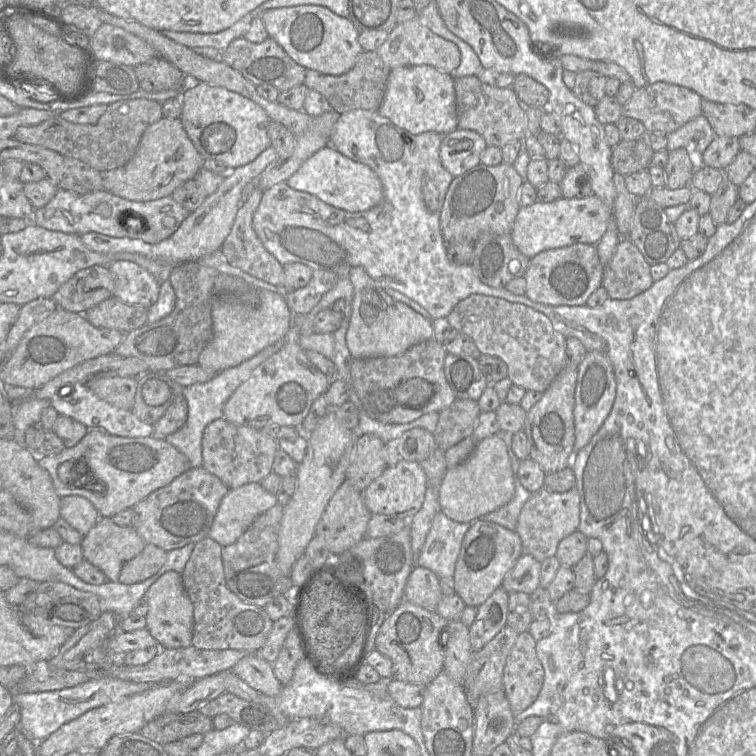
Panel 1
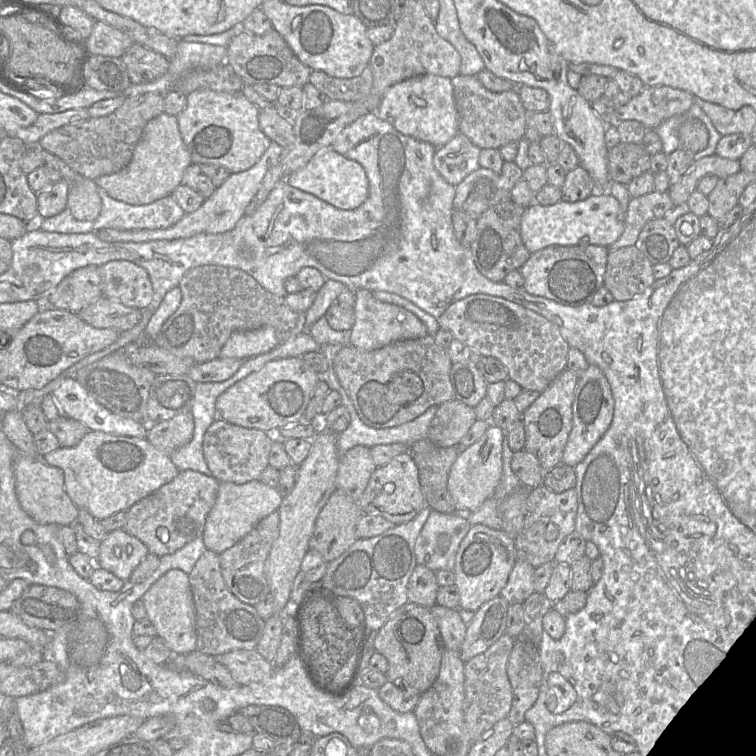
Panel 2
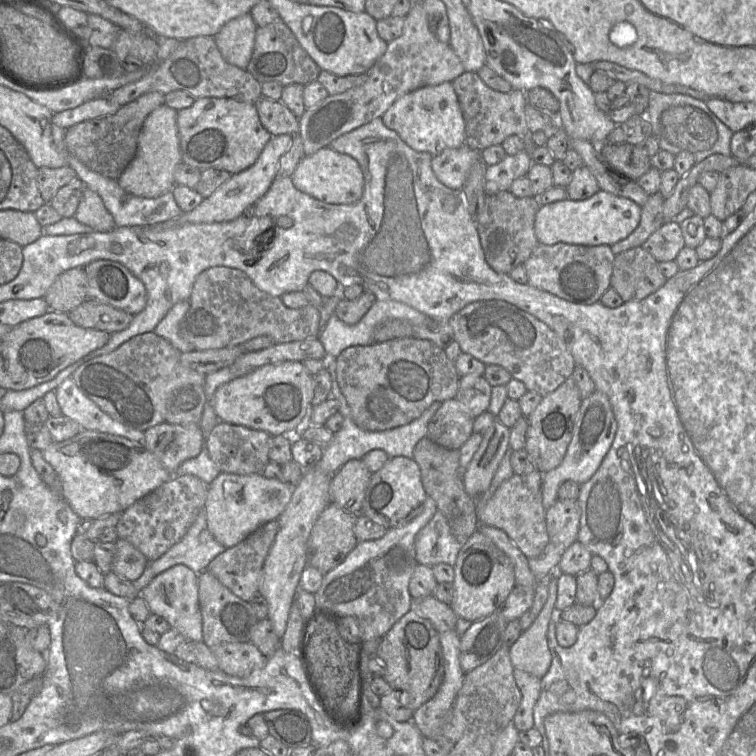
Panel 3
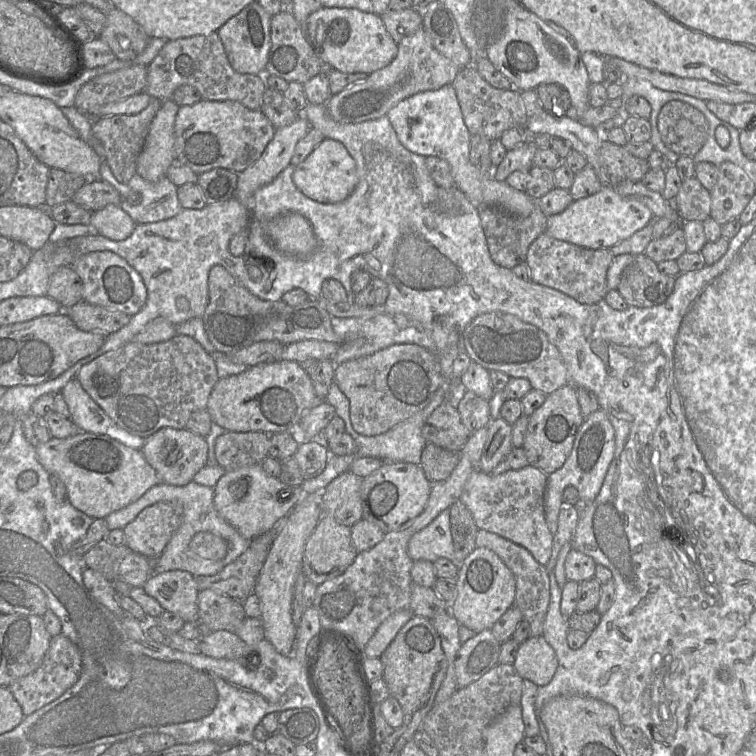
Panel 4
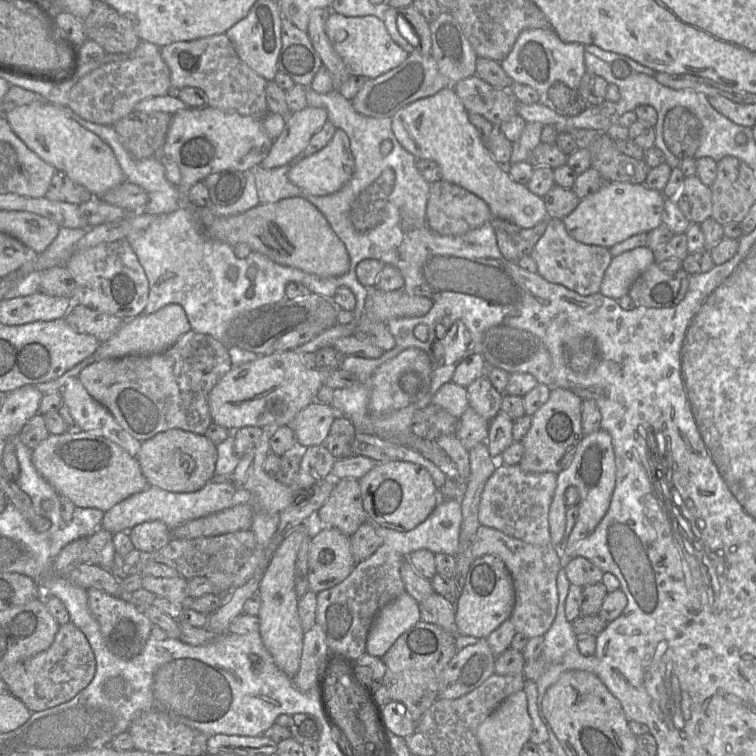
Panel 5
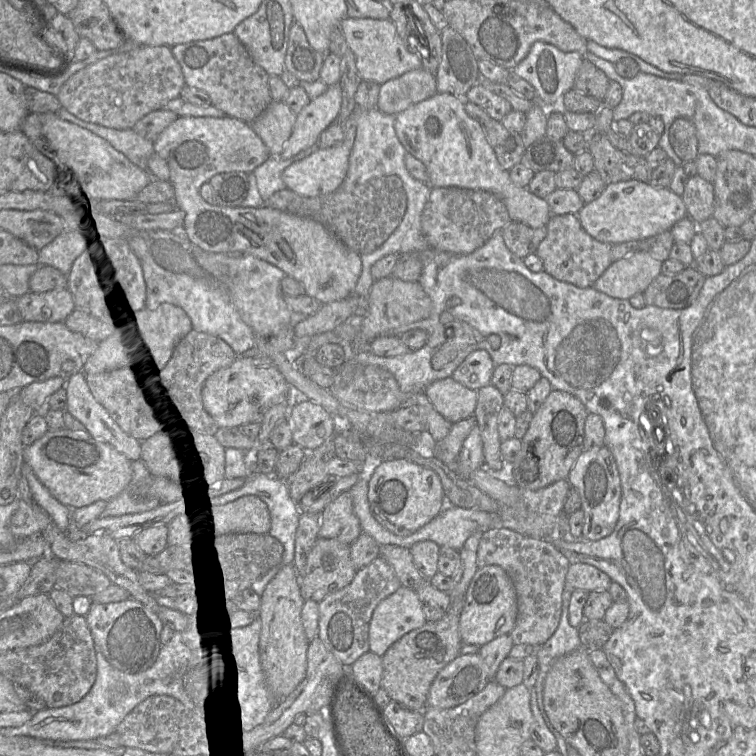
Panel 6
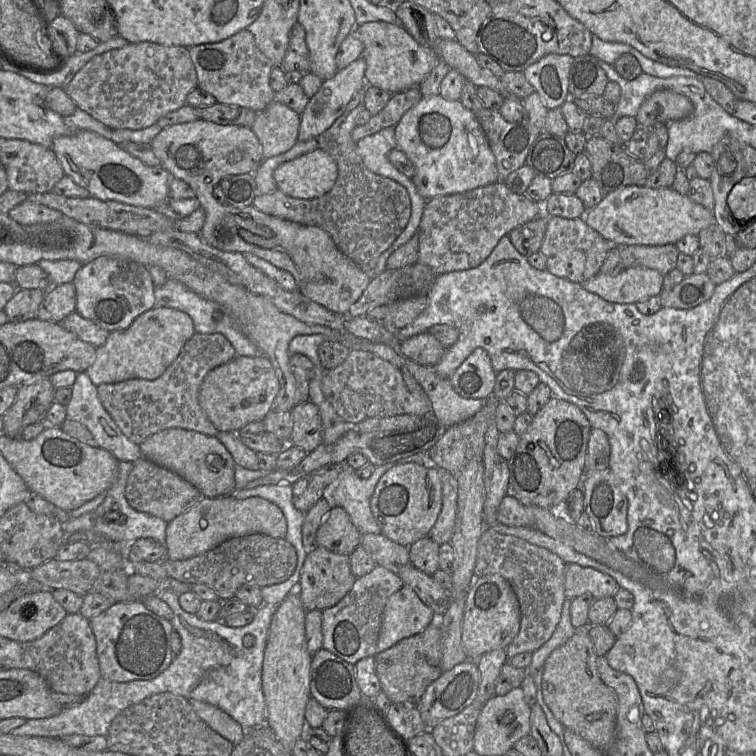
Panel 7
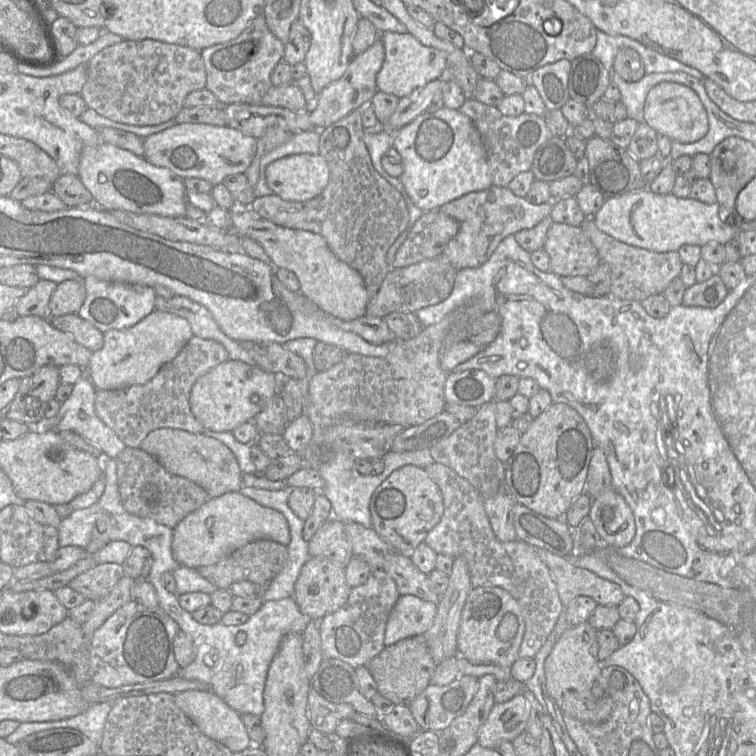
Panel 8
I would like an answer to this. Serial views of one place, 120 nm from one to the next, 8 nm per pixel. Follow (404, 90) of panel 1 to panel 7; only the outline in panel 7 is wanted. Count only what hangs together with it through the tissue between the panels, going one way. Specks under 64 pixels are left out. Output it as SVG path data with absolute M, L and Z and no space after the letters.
M439 94L423 96L420 102L408 110L395 126L397 148L412 162L415 174L411 178L417 192L425 200L437 196L452 195L498 182L496 159L486 134L475 114L463 106L460 100L448 101Z

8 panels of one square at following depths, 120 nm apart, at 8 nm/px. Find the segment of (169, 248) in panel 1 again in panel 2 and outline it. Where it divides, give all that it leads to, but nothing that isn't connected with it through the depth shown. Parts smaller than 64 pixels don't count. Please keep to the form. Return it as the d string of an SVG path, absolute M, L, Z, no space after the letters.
M271 141L269 148L259 161L246 171L231 173L227 180L214 193L204 200L204 203L194 212L186 213L176 224L165 229L118 230L101 229L97 236L106 242L147 242L154 240L176 240L189 238L200 233L220 234L234 229L246 215L247 208L257 194L267 171L280 162L285 149Z

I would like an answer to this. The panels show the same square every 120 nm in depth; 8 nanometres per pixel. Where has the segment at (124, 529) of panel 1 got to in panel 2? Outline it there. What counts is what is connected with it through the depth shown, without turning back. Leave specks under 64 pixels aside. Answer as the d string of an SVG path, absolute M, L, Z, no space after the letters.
M123 528L108 532L100 542L100 553L95 565L128 581L133 570L149 553L147 546Z

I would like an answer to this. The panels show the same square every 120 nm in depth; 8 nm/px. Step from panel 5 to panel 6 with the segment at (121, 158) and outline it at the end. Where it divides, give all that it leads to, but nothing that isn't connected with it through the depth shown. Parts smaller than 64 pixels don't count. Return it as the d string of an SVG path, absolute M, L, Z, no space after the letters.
M63 107L59 110L58 115L63 120L77 124L104 138L132 163L148 171L148 160L155 153L155 141L142 137L133 129L115 129L84 121Z

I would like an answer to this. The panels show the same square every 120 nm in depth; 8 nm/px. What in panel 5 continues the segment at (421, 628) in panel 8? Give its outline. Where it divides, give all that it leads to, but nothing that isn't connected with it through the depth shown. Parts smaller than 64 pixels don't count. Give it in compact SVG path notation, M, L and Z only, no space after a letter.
M405 591L374 618L366 640L366 653L382 658L395 641L420 620L419 603Z

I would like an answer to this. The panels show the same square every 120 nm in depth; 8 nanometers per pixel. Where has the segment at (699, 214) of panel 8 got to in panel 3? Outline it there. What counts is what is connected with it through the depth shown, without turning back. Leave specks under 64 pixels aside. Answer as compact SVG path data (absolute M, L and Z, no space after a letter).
M599 190L586 200L569 198L540 206L535 216L535 235L540 244L559 242L586 246L609 245L628 237L639 225L641 206L634 201Z

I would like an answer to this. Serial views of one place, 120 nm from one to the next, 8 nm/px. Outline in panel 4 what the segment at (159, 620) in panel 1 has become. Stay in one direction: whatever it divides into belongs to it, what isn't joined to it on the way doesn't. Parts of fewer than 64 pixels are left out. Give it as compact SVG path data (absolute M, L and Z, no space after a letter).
M171 570L151 574L142 587L166 612L180 616L186 623L199 620L199 588L188 571Z

